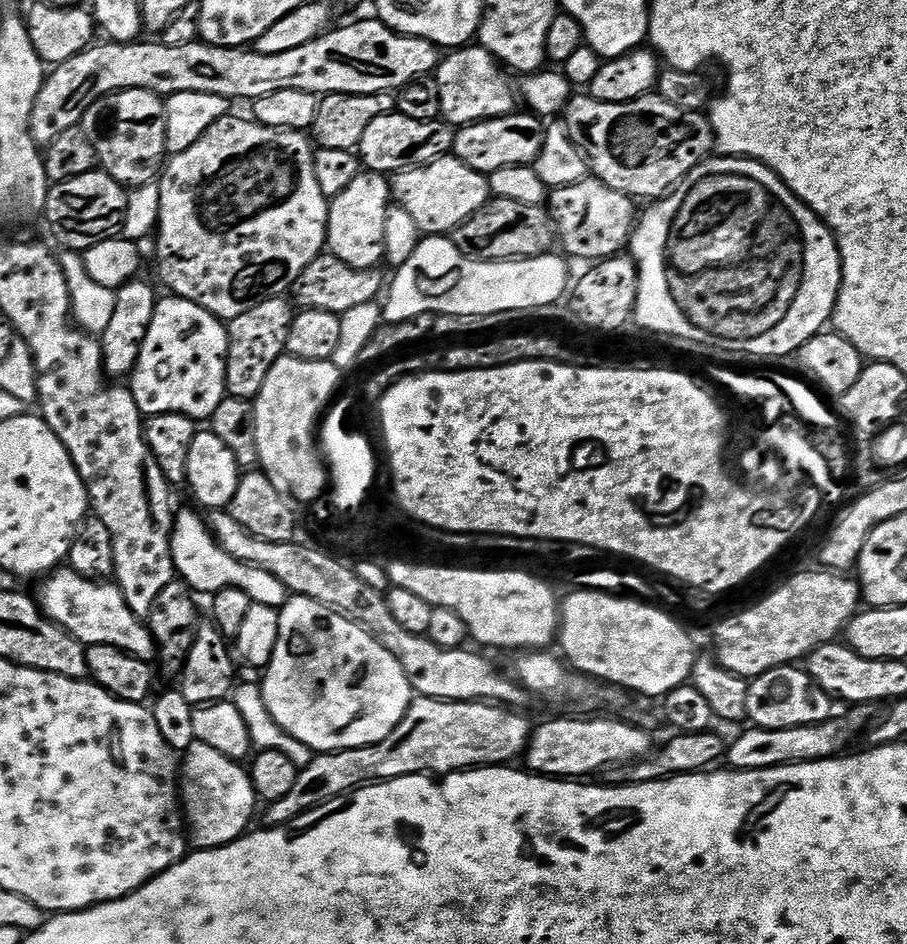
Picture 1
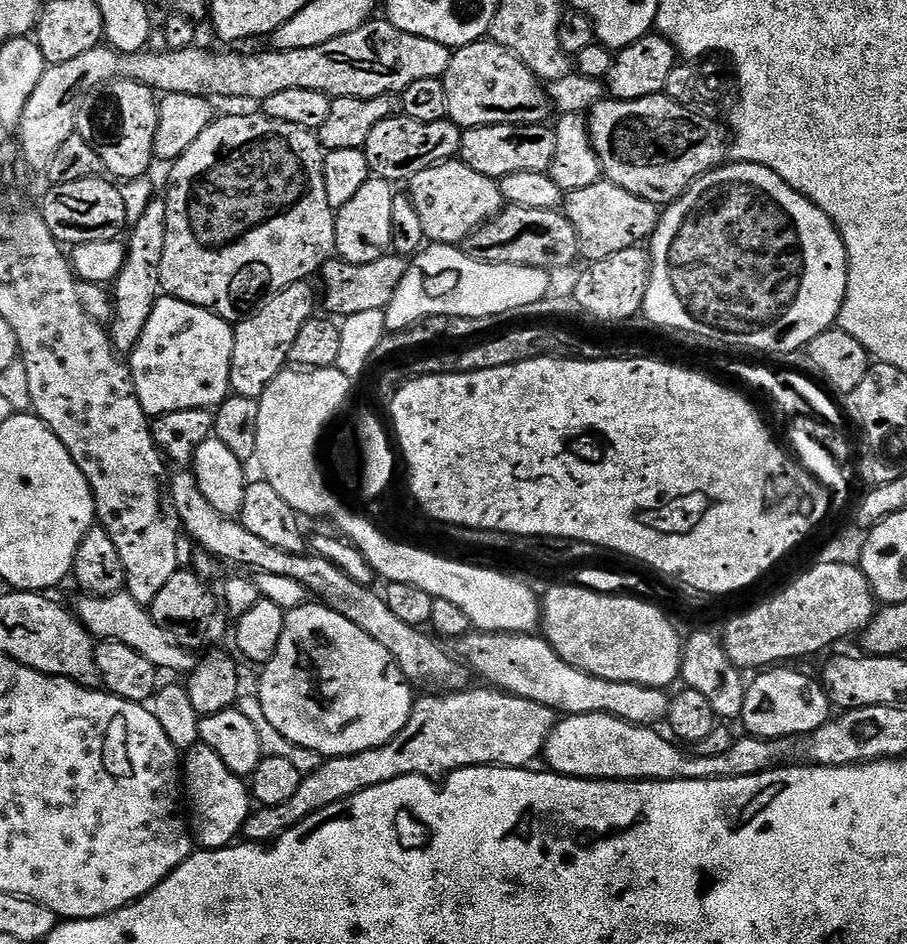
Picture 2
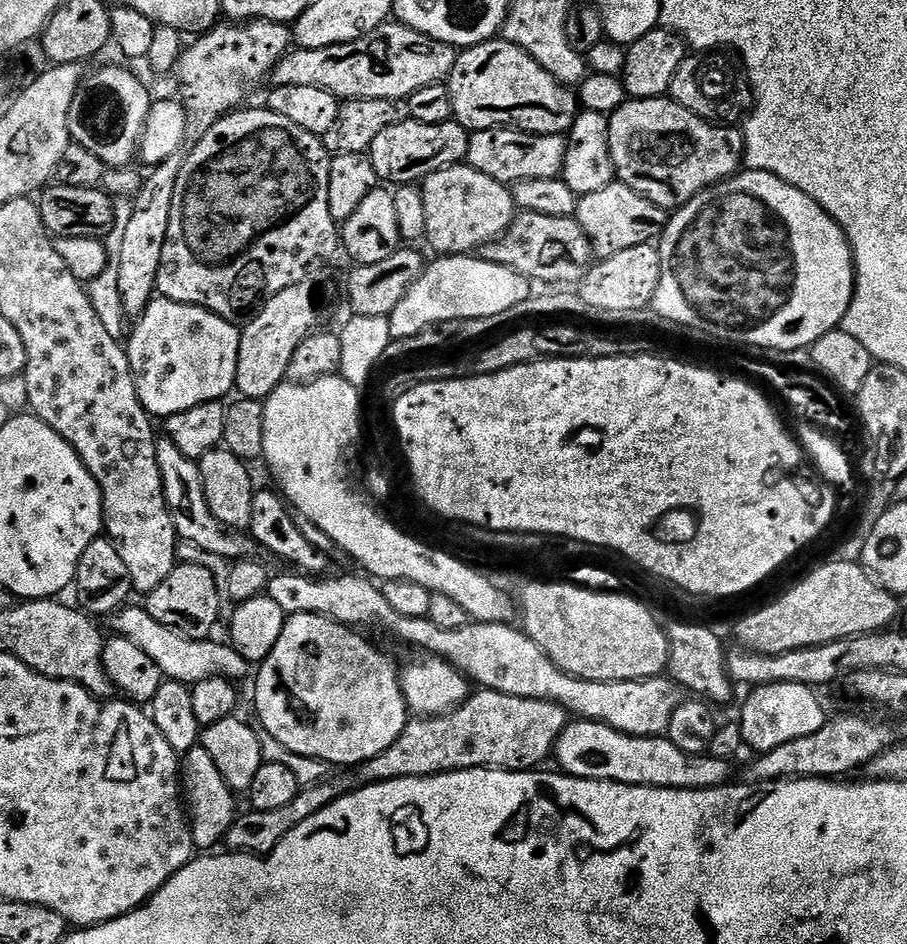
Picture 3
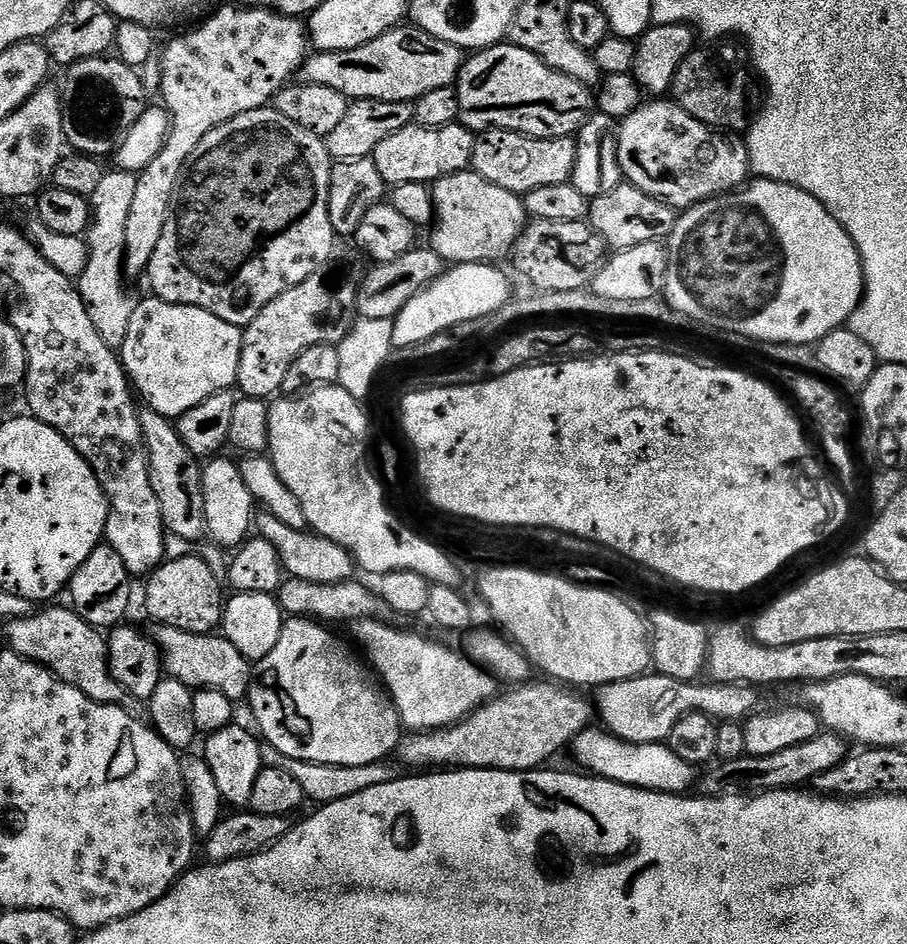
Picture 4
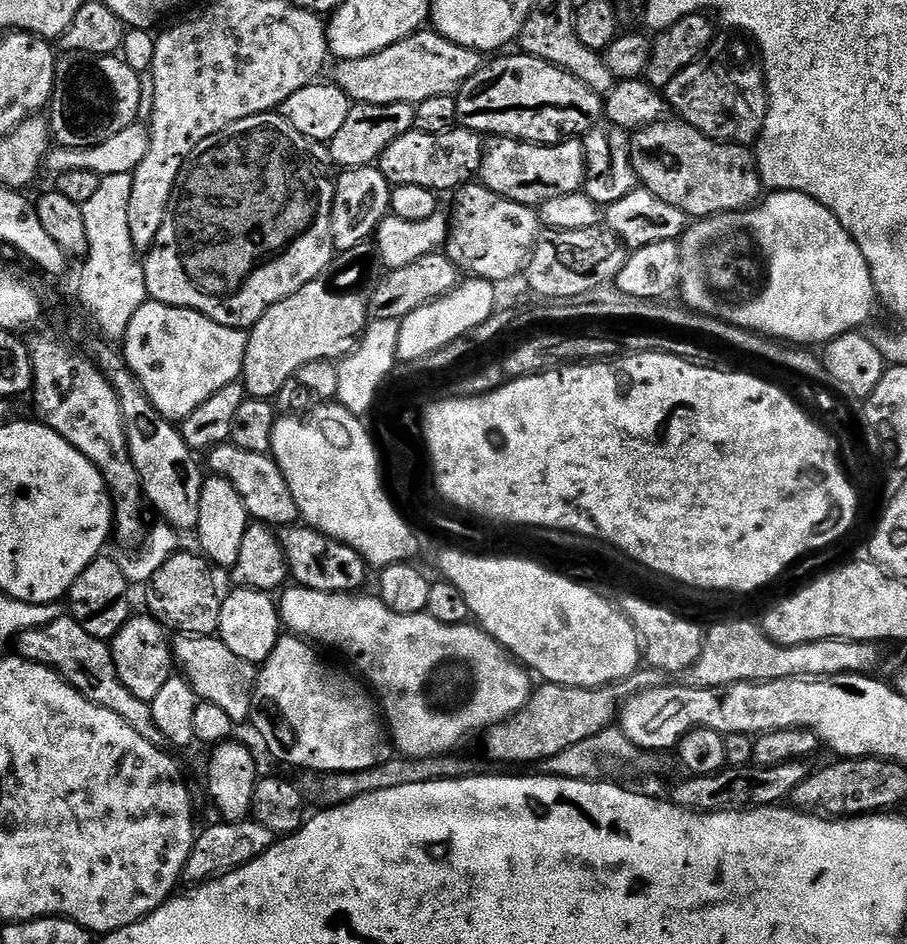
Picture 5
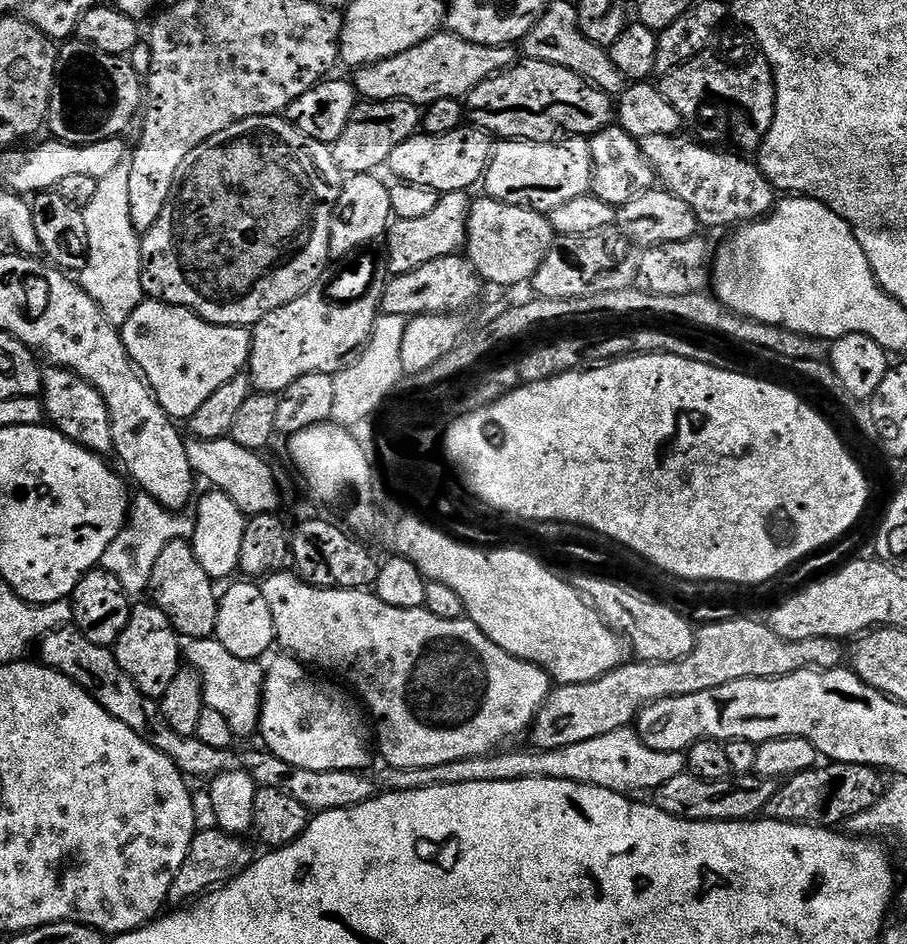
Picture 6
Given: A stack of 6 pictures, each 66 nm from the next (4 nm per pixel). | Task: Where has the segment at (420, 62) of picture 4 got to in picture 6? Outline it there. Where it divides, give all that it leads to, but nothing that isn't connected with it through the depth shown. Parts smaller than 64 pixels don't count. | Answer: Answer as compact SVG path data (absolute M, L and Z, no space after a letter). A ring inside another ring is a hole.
M441 30L377 64L355 69L356 91L364 100L409 100L421 106L442 98L460 100L479 89L492 76L504 72L518 60L517 49L509 45L476 45L449 30Z

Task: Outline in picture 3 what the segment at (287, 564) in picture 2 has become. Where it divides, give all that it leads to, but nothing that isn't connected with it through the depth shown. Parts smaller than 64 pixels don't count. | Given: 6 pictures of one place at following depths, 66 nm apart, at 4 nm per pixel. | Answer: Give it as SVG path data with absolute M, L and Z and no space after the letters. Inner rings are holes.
M166 438L157 439L156 457L164 483L166 506L174 518L177 537L183 543L193 544L198 550L206 550L209 554L218 554L229 562L246 560L257 555L258 545L251 535L225 528L218 522L218 518L214 518L214 514L210 514L210 506L202 490L202 474L197 461L186 458L186 454L182 454L182 450L178 450L178 446L174 446L174 442Z

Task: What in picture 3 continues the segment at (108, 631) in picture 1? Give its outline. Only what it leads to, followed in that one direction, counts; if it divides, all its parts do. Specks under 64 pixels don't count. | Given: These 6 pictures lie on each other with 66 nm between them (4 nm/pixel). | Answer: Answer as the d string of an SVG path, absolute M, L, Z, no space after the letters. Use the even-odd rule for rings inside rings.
M125 606L111 617L112 629L115 635L126 638L141 647L150 658L154 658L156 665L160 667L161 677L177 680L179 684L189 686L208 680L212 676L222 676L226 680L240 682L247 672L250 672L248 661L238 654L231 643L215 644L215 639L192 640L188 636L183 636L180 632L170 630L170 626L162 626L154 618L150 618L147 607L132 608Z

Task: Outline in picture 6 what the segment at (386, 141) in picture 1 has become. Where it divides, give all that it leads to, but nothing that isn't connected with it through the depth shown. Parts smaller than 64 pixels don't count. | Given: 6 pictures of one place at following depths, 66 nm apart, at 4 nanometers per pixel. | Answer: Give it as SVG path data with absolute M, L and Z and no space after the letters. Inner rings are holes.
M480 126L450 130L450 134L417 134L406 138L396 147L388 159L387 171L396 175L401 184L430 186L430 190L439 192L468 192L484 179L488 163L492 160L494 136Z

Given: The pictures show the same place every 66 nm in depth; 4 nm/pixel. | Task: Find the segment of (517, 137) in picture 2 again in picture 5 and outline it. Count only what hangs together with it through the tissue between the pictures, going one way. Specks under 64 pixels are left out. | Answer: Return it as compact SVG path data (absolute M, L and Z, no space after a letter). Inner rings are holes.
M497 136L487 141L478 180L494 190L494 194L510 198L510 202L539 206L585 187L584 145L576 138L563 139L559 144L542 145Z

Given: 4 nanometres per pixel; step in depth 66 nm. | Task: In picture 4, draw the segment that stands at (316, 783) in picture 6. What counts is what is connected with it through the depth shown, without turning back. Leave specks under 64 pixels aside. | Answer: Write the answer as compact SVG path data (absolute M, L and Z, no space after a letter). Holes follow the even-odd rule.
M56 606L45 607L48 608L45 612L36 610L29 615L19 616L3 625L7 651L40 664L62 682L82 690L82 694L94 702L123 705L126 693L108 673L108 641L105 633L87 624L71 607L52 607Z

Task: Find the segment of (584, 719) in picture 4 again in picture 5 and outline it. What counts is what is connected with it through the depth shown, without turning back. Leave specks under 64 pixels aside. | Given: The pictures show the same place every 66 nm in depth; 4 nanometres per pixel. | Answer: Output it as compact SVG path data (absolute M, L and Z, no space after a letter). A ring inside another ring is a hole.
M638 670L633 676L607 688L575 688L541 683L522 710L483 733L482 741L489 758L500 764L532 764L535 760L543 762L554 758L554 754L562 754L562 750L567 750L569 746L586 742L586 738L594 738L594 734L613 727L622 702L629 696L665 683L665 673L644 671Z

